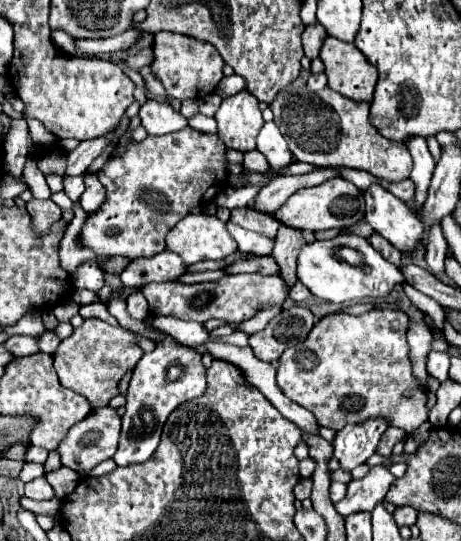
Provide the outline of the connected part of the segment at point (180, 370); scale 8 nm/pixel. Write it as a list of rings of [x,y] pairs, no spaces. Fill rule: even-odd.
[[[173,339],[165,341],[165,345],[157,345],[155,351],[145,353],[143,359],[137,363],[133,377],[127,389],[127,405],[123,415],[123,429],[119,437],[119,447],[113,455],[117,467],[127,467],[133,463],[143,463],[151,457],[151,453],[159,445],[163,423],[167,421],[169,413],[181,405],[183,401],[201,397],[207,389],[205,381],[205,367],[201,363],[199,353],[185,349],[181,345],[173,345]]]

